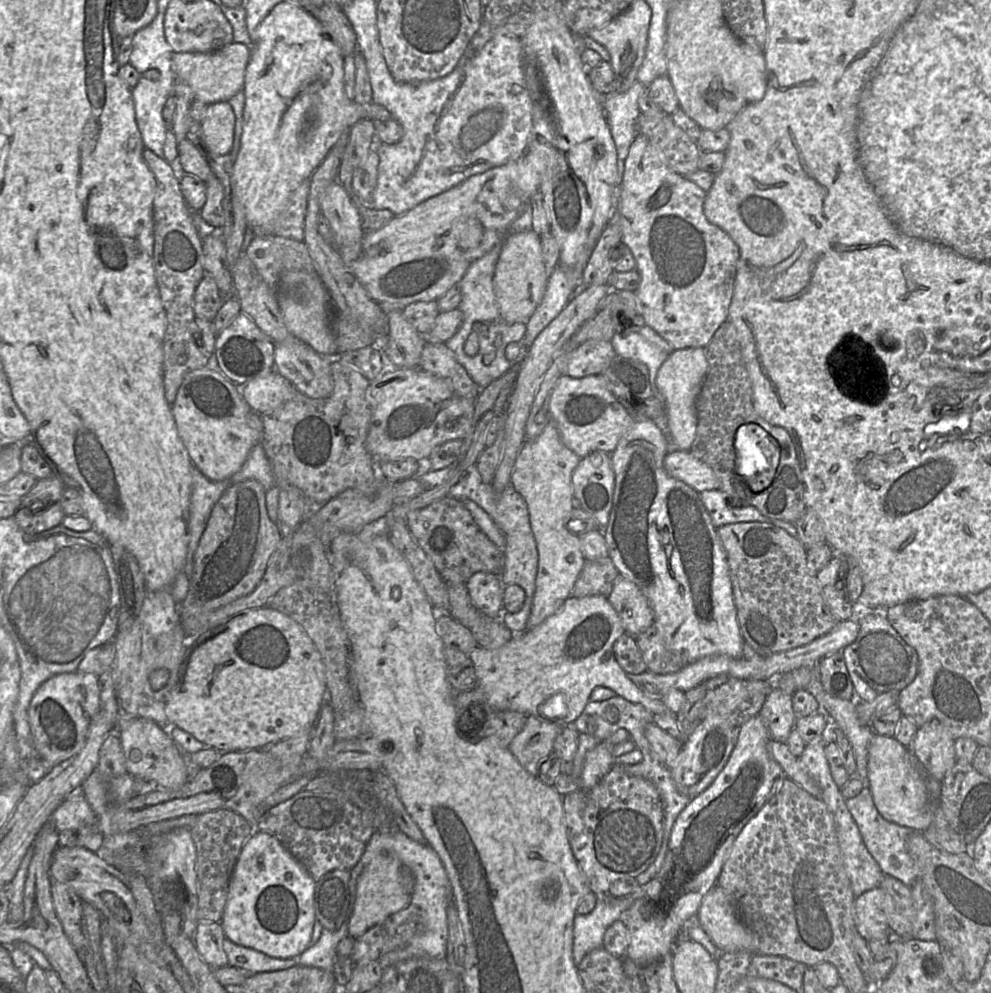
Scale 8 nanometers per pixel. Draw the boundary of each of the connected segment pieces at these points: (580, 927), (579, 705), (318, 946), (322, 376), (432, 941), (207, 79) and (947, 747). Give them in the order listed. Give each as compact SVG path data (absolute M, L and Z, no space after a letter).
M642 889L626 895L614 897L599 895L595 909L586 915L577 914L573 926L573 960L578 967L584 957L593 949L603 947L604 935L607 929L629 909L637 898L642 895Z
M569 596L558 611L541 624L515 634L509 642L499 648L486 649L477 646L468 655L475 668L476 687L485 694L490 706L496 710L517 711L525 715L540 714L542 707L556 695L555 697L561 700L553 703L545 717L556 719L565 726L574 723L582 714L590 701L592 691L598 686L610 688L626 700L645 707L646 693L630 680L614 656L614 642L624 633L620 617L607 596Z
M344 921L340 929L336 931L324 928L319 940L299 956L298 966L319 968L333 972L337 957L337 945L341 939L347 936L348 921Z
M289 335L284 341L275 343L275 371L288 379L294 387L310 398L327 398L334 389L334 382L328 357L316 352L309 344Z
M375 831L360 859L364 868L378 852L393 854L412 871L414 889L410 904L416 906L419 911L417 932L413 939L406 946L381 956L379 959L381 967L386 969L399 961L411 958L446 958L448 948L447 909L452 902L452 888L439 855L430 845L418 843L402 831L393 834Z
M232 42L218 50L201 52L173 52L173 72L178 79L192 89L194 100L205 105L228 102L230 98L243 91L245 72L251 57L251 46Z
M936 719L918 727L910 747L907 748L910 748L918 763L941 782L956 763L955 740Z

